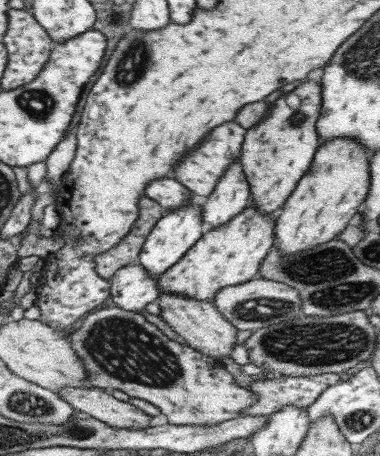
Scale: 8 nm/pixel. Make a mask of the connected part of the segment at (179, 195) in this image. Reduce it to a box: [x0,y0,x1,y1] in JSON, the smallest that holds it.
[144,176,190,210]

